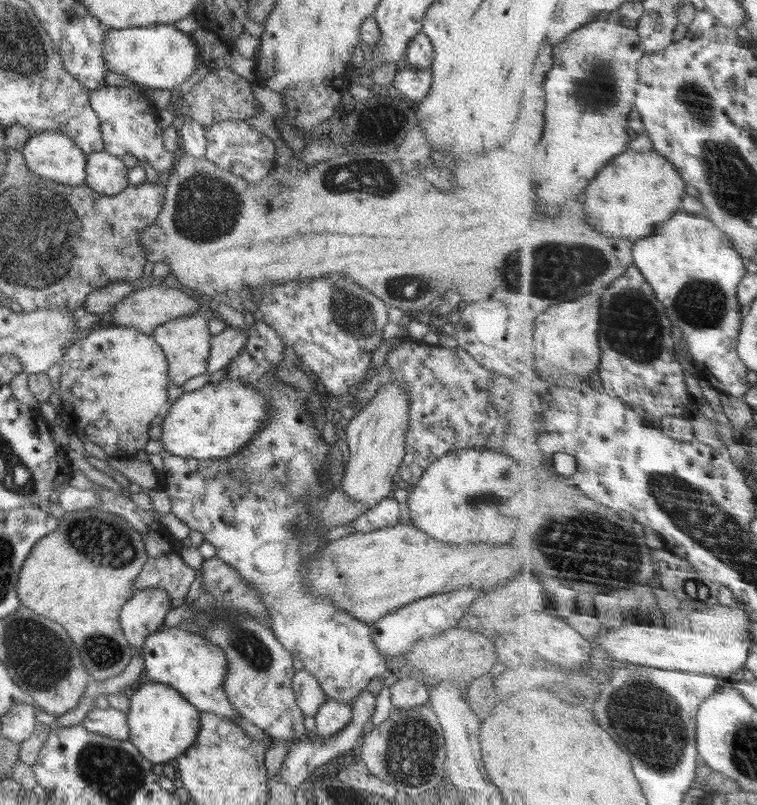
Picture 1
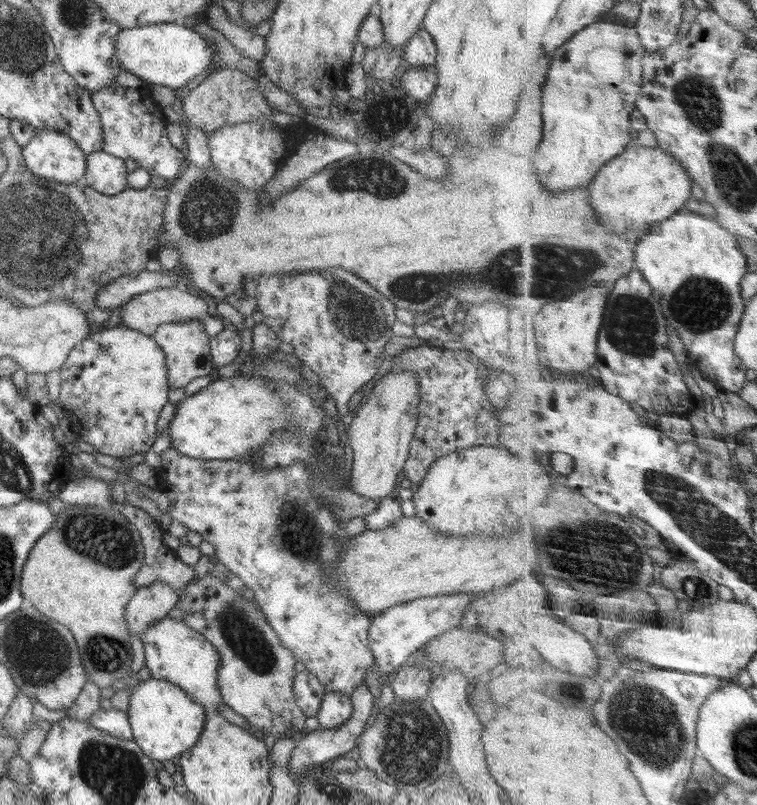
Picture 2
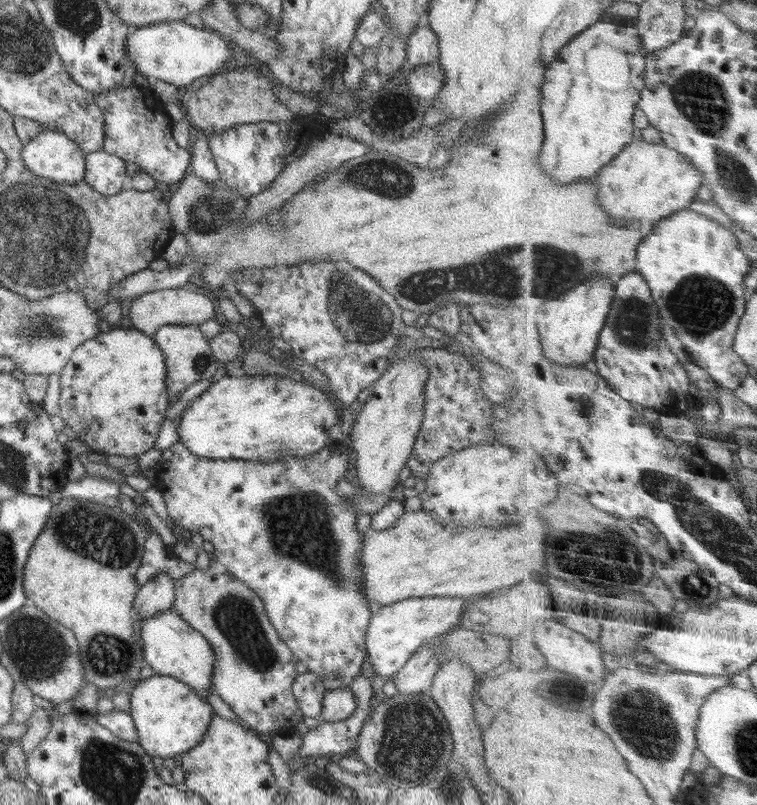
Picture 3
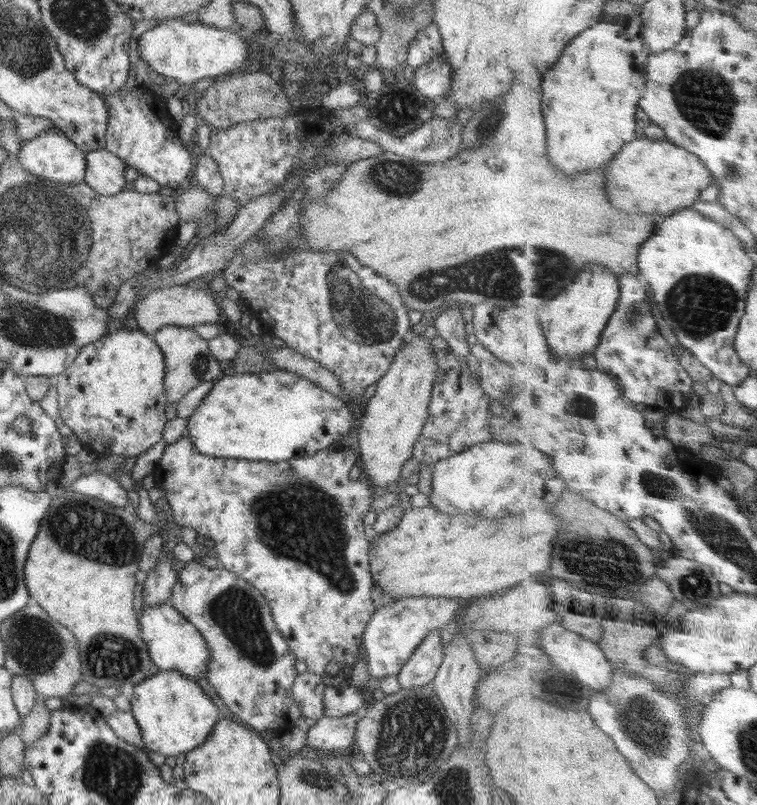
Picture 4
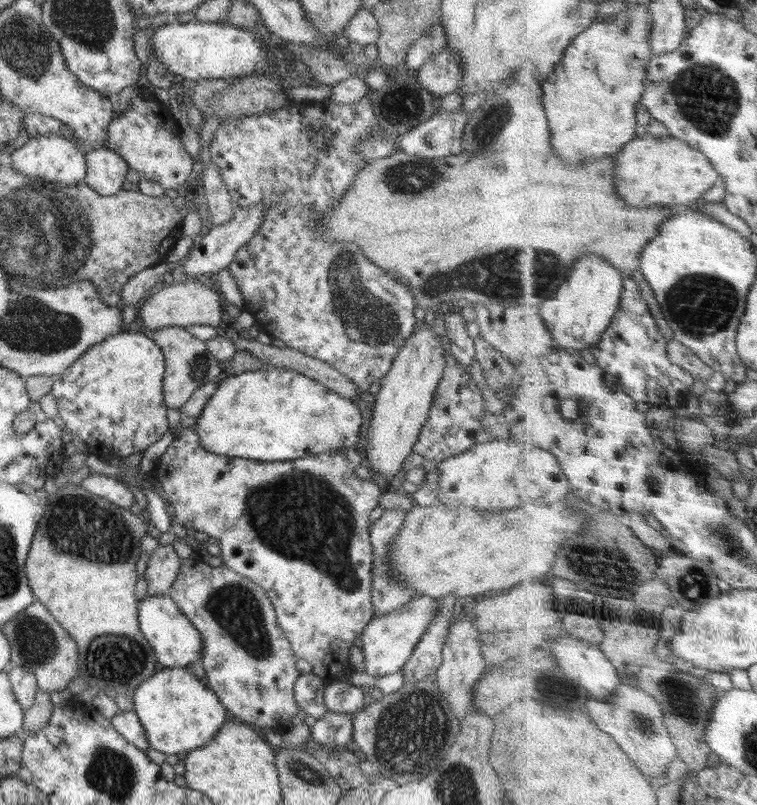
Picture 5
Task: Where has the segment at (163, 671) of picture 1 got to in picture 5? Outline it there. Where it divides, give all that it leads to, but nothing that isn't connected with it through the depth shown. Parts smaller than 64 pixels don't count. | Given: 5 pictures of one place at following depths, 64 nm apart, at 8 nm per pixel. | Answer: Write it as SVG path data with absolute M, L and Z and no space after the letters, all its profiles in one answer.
M168 593L145 595L137 603L138 622L144 638L152 645L160 668L187 668L201 661L202 638Z

